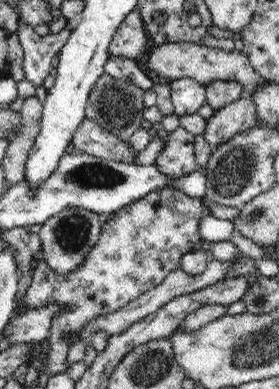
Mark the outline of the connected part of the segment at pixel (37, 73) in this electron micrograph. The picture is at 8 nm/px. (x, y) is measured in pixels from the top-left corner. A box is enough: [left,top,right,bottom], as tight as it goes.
[16,21,72,85]

